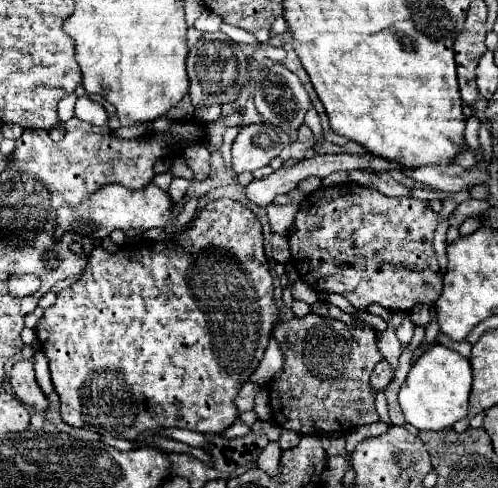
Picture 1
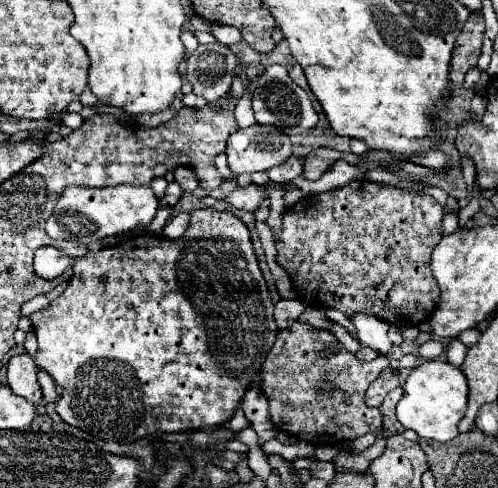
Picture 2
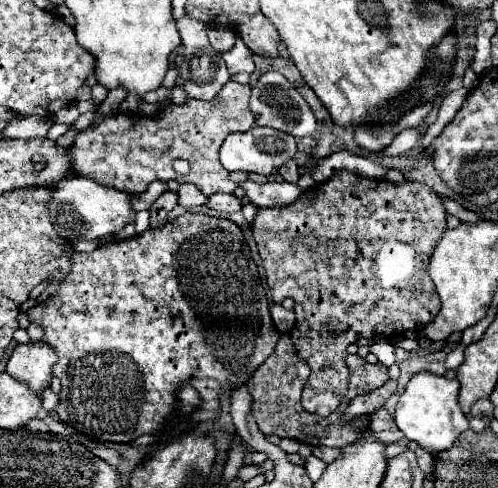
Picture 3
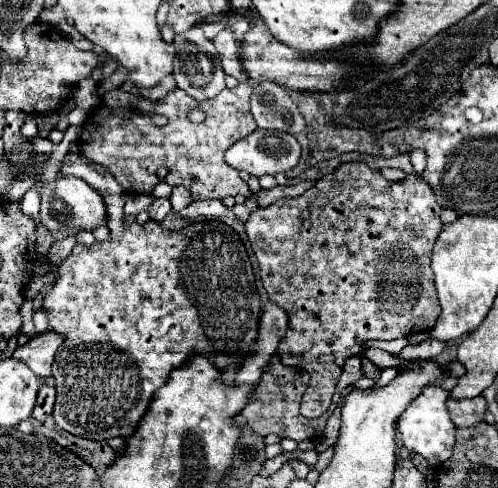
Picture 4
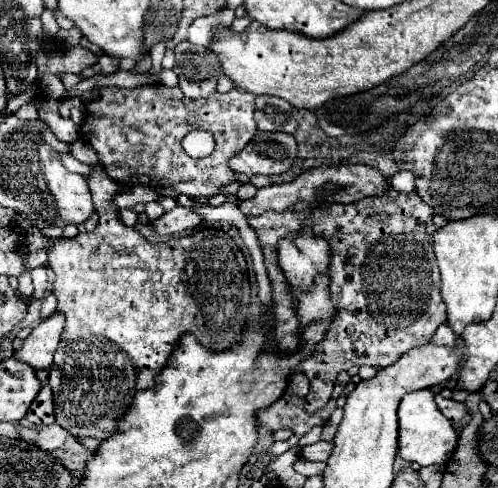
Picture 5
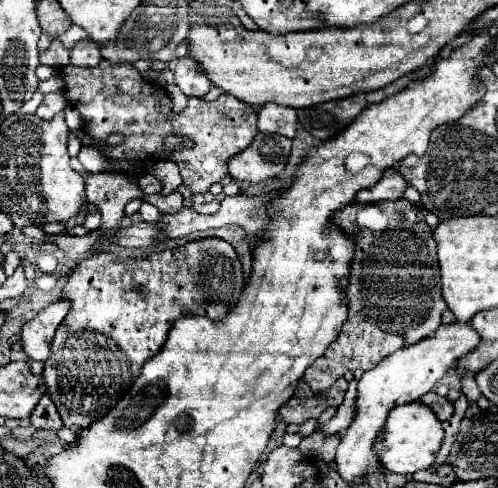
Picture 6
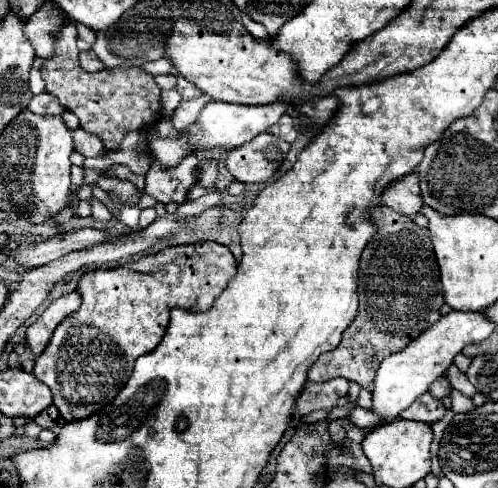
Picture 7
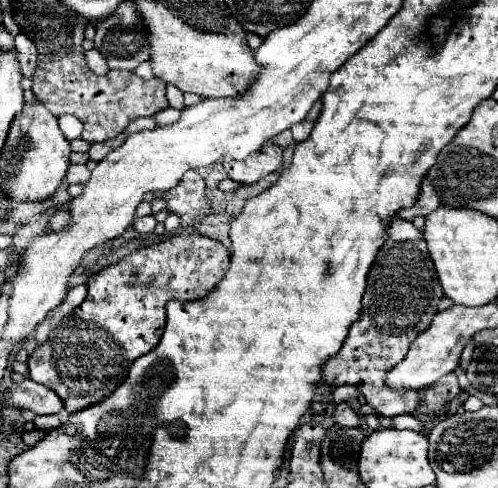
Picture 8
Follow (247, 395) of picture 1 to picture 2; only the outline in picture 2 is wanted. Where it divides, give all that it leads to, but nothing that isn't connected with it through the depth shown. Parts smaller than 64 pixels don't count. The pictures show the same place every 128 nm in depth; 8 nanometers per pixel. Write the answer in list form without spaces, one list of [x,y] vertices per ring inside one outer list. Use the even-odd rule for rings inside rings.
[[[240,406],[236,408],[236,412],[234,412],[232,420],[228,422],[228,426],[230,426],[230,430],[232,430],[234,434],[238,434],[238,432],[242,432],[244,428],[248,428],[248,426],[250,426],[250,422],[246,420],[246,416],[244,416],[244,412],[242,412],[242,408],[240,408]]]

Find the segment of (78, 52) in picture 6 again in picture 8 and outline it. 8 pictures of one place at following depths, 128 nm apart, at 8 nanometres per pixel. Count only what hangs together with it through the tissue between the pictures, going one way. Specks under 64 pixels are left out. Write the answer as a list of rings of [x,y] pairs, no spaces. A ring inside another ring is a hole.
[[[94,48],[94,50],[88,50],[86,52],[86,62],[88,62],[88,66],[90,66],[90,70],[94,72],[94,74],[98,74],[98,76],[102,76],[102,74],[106,74],[110,68],[108,68],[108,62],[106,62],[106,58]]]

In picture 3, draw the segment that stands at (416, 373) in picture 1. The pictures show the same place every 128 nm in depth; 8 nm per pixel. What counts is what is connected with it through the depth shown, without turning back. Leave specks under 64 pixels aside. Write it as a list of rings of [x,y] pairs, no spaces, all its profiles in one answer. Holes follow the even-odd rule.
[[[430,372],[416,374],[408,382],[408,386],[396,406],[394,422],[396,422],[398,430],[402,430],[408,440],[418,442],[418,446],[430,454],[438,454],[442,450],[452,448],[456,438],[464,430],[468,430],[466,416],[462,414],[460,404],[458,404],[458,388],[460,388],[458,380],[448,380],[444,376],[436,376]]]

